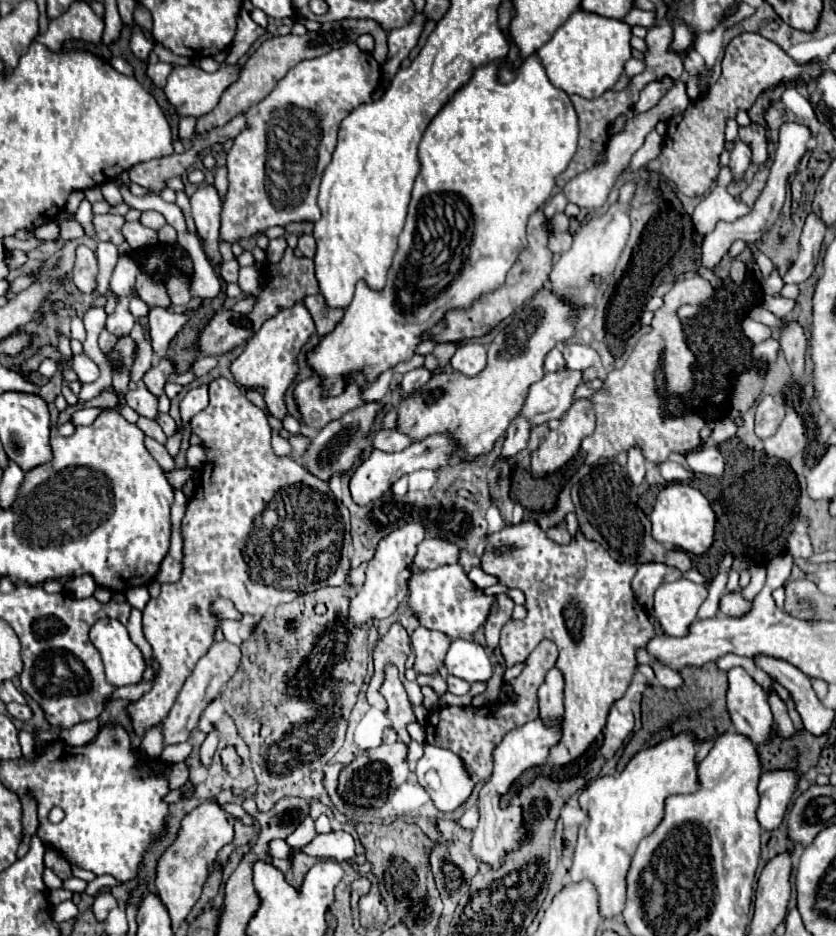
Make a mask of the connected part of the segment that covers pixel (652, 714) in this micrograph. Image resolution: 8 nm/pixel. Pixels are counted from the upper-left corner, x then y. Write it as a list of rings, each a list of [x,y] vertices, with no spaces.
[[[709,662],[705,666],[691,666],[683,668],[681,676],[685,680],[683,688],[679,690],[665,690],[665,688],[651,688],[647,696],[643,698],[643,728],[631,736],[627,742],[623,756],[617,764],[617,770],[621,772],[633,754],[639,750],[659,744],[661,740],[675,736],[679,732],[695,732],[699,740],[715,738],[717,734],[723,734],[731,728],[731,720],[725,708],[725,692],[727,692],[727,674],[715,666],[715,662]]]

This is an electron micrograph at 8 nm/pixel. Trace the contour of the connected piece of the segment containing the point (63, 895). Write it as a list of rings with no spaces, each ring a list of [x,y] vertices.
[[[59,888],[59,890],[51,890],[47,900],[49,900],[49,904],[51,904],[51,906],[59,906],[61,902],[71,900],[71,896],[73,896],[73,892],[69,892],[69,890],[65,890],[65,888]]]

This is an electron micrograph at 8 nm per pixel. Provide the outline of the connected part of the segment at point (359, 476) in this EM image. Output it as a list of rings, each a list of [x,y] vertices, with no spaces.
[[[429,436],[417,444],[411,444],[409,448],[401,450],[401,452],[393,452],[393,454],[383,454],[379,450],[373,450],[369,454],[367,460],[363,460],[351,474],[351,482],[349,482],[349,490],[353,496],[353,502],[359,506],[367,506],[369,502],[377,500],[383,492],[387,492],[391,488],[393,482],[397,482],[401,476],[411,474],[415,470],[421,468],[439,468],[443,464],[449,464],[449,456],[453,454],[453,442],[449,436]]]

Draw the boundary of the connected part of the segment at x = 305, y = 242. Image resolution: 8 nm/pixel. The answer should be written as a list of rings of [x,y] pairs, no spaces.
[[[311,234],[299,236],[299,250],[301,250],[307,258],[313,258],[313,256],[315,256],[315,238],[313,238]]]

